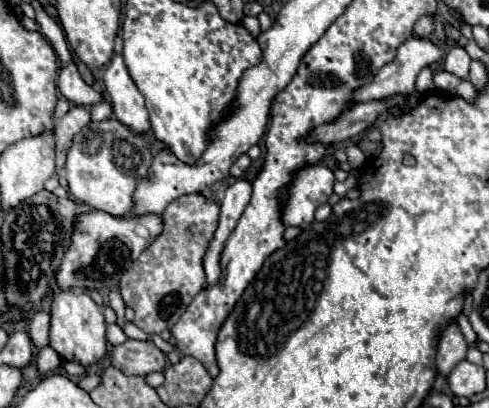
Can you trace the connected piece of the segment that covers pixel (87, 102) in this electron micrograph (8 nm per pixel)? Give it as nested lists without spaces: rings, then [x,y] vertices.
[[[74,62],[60,68],[56,84],[58,84],[58,90],[62,92],[62,96],[78,106],[92,106],[92,104],[98,104],[102,100],[102,94],[96,92],[92,86],[88,86],[82,80]]]

